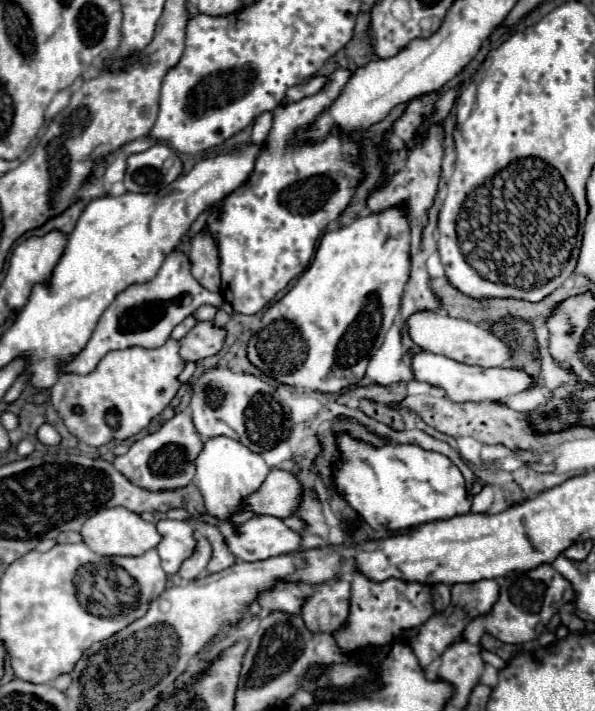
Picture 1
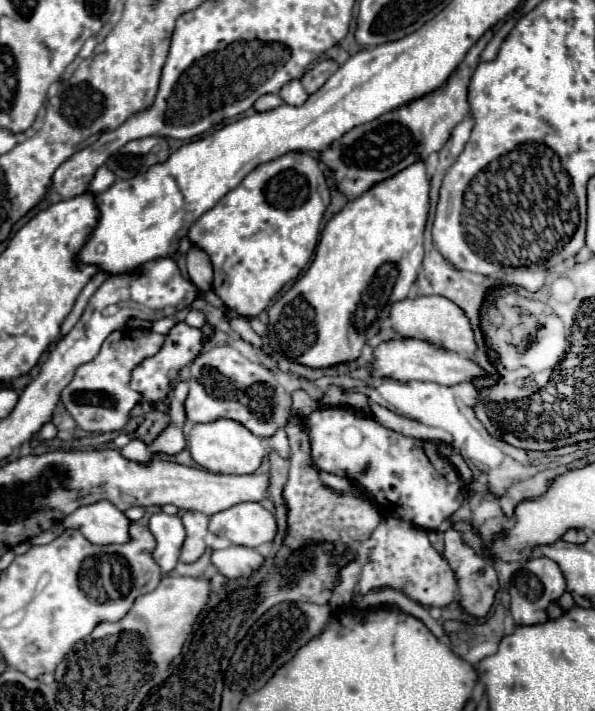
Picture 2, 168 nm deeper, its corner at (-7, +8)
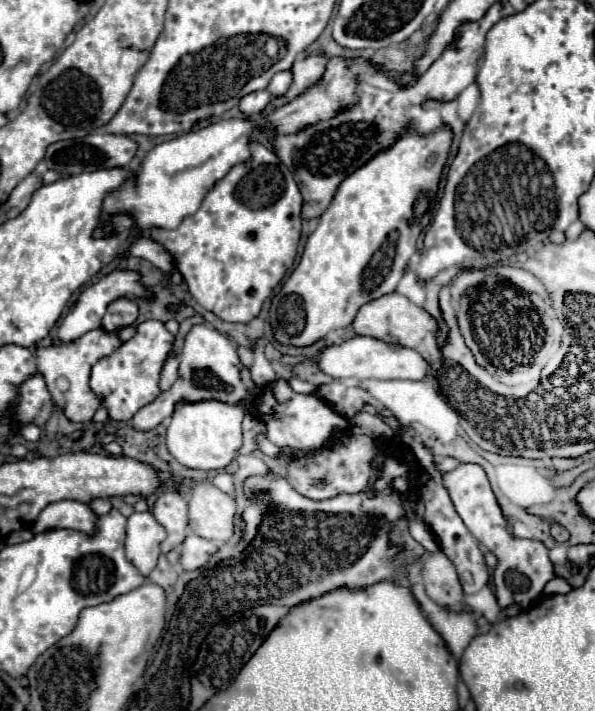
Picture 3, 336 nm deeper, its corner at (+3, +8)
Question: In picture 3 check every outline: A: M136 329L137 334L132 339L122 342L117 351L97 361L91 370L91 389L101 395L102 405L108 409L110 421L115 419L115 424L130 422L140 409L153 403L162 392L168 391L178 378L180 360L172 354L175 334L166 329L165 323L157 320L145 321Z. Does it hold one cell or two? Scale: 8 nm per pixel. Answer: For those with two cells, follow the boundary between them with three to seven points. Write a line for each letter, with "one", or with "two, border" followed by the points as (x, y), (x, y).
A: two, border (172, 354), (166, 359), (159, 376), (158, 387), (162, 391)

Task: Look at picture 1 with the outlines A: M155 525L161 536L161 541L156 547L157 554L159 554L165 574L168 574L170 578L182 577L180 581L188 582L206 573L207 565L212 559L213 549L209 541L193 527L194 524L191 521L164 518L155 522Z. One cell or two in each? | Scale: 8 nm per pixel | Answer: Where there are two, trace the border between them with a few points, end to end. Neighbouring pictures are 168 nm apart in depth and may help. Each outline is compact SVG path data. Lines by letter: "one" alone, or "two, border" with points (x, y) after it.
A: two, border (195, 529), (193, 532), (196, 541), (195, 548), (181, 564), (176, 576)

